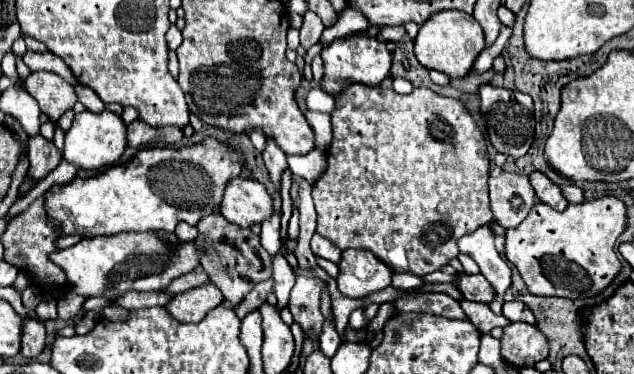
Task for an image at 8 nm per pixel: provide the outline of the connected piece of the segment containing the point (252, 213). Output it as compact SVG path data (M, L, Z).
M233 178L229 180L219 212L237 226L251 226L263 222L273 212L271 196L265 186L253 178Z

